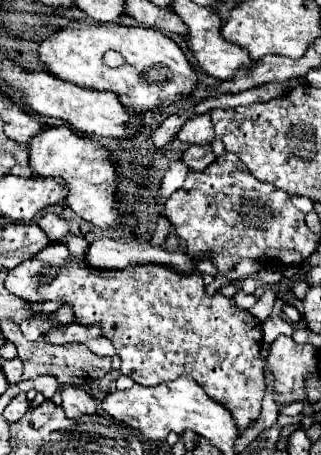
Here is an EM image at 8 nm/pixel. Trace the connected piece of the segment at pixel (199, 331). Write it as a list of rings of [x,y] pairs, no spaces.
[[[70,256],[70,260],[58,268],[52,280],[40,286],[42,300],[54,300],[68,304],[74,312],[74,322],[80,326],[100,324],[102,336],[108,338],[116,354],[122,360],[122,374],[130,376],[140,386],[156,386],[162,382],[176,380],[182,374],[192,376],[212,400],[226,406],[242,434],[250,422],[260,416],[262,398],[266,392],[264,382],[264,362],[260,360],[262,350],[262,328],[260,320],[250,312],[236,306],[232,298],[224,298],[222,292],[206,296],[206,286],[200,272],[178,274],[172,268],[146,264],[128,266],[122,270],[100,270],[88,266],[86,258]]]

